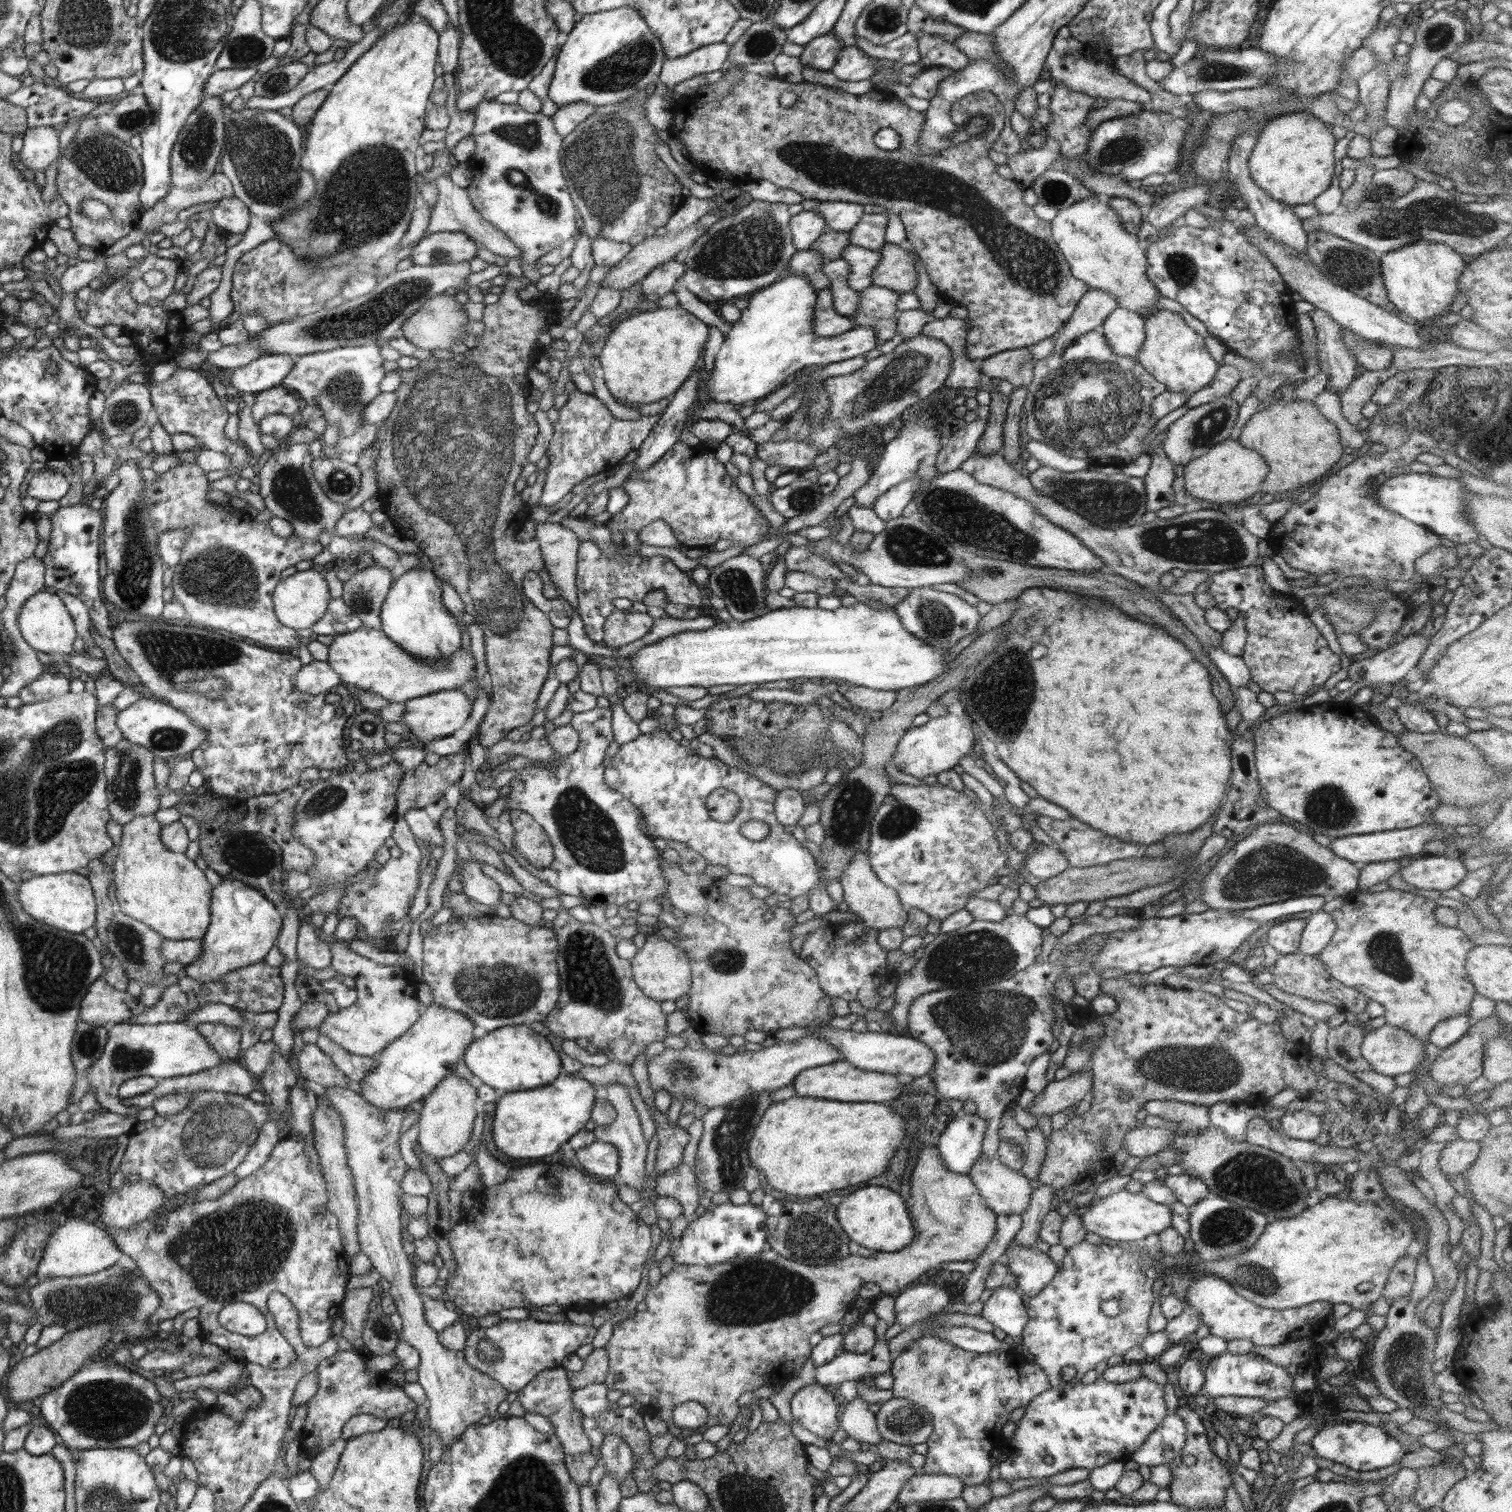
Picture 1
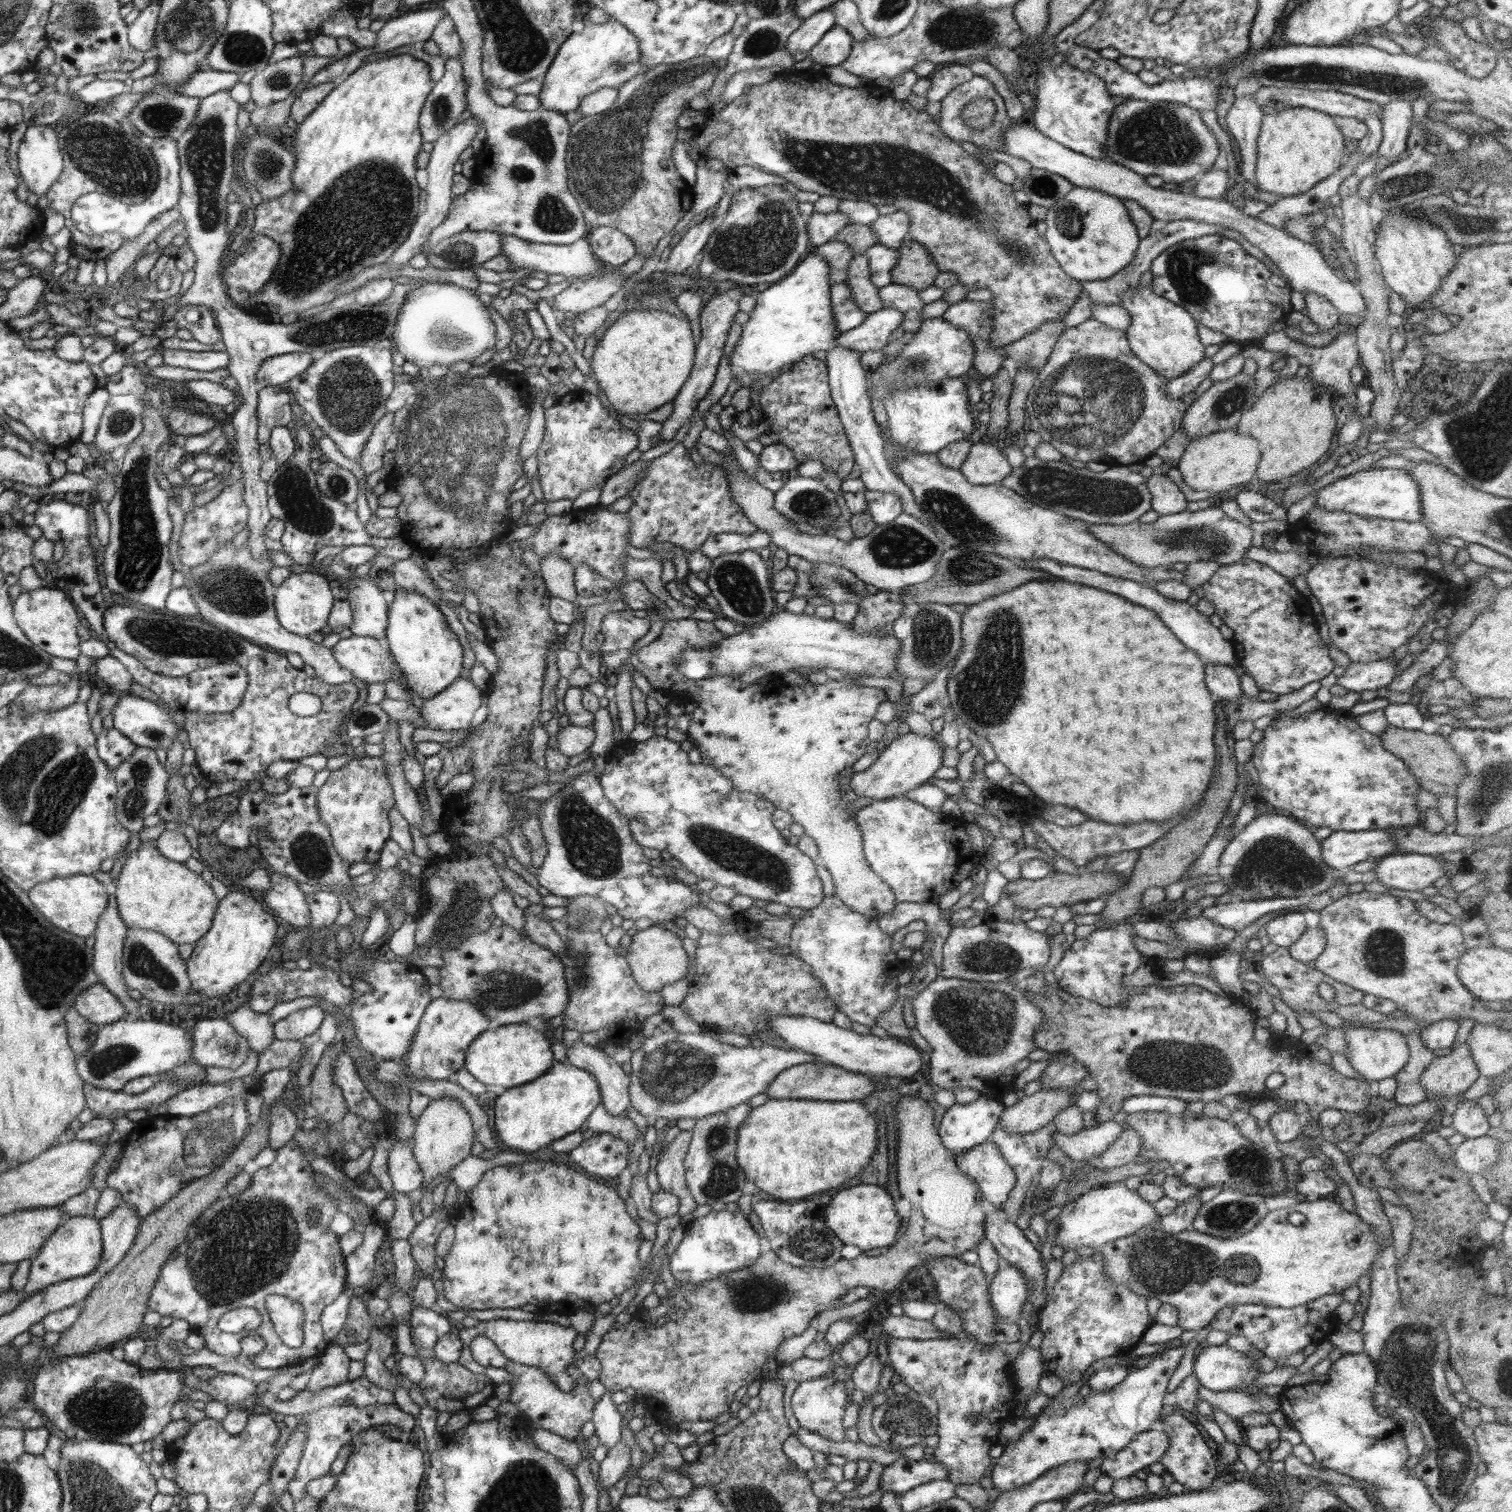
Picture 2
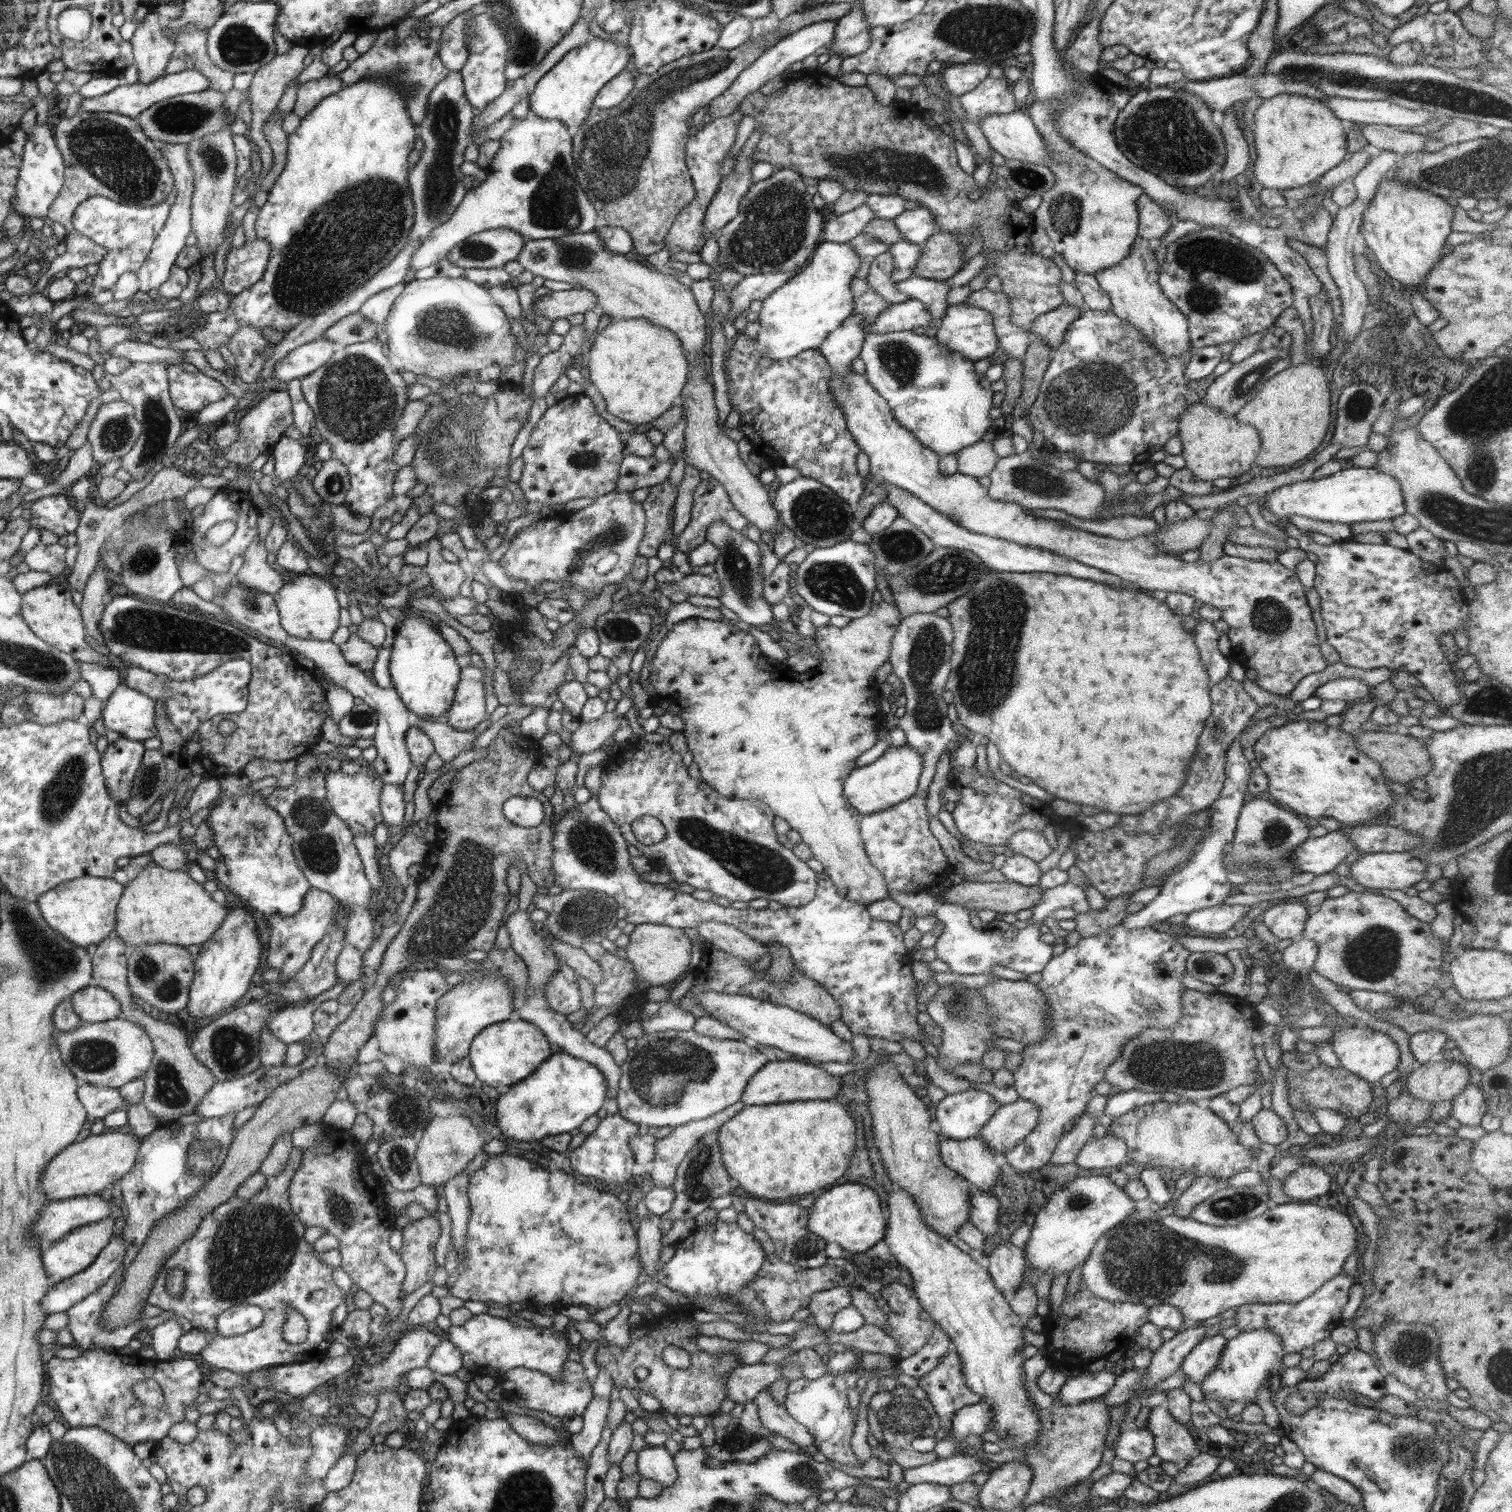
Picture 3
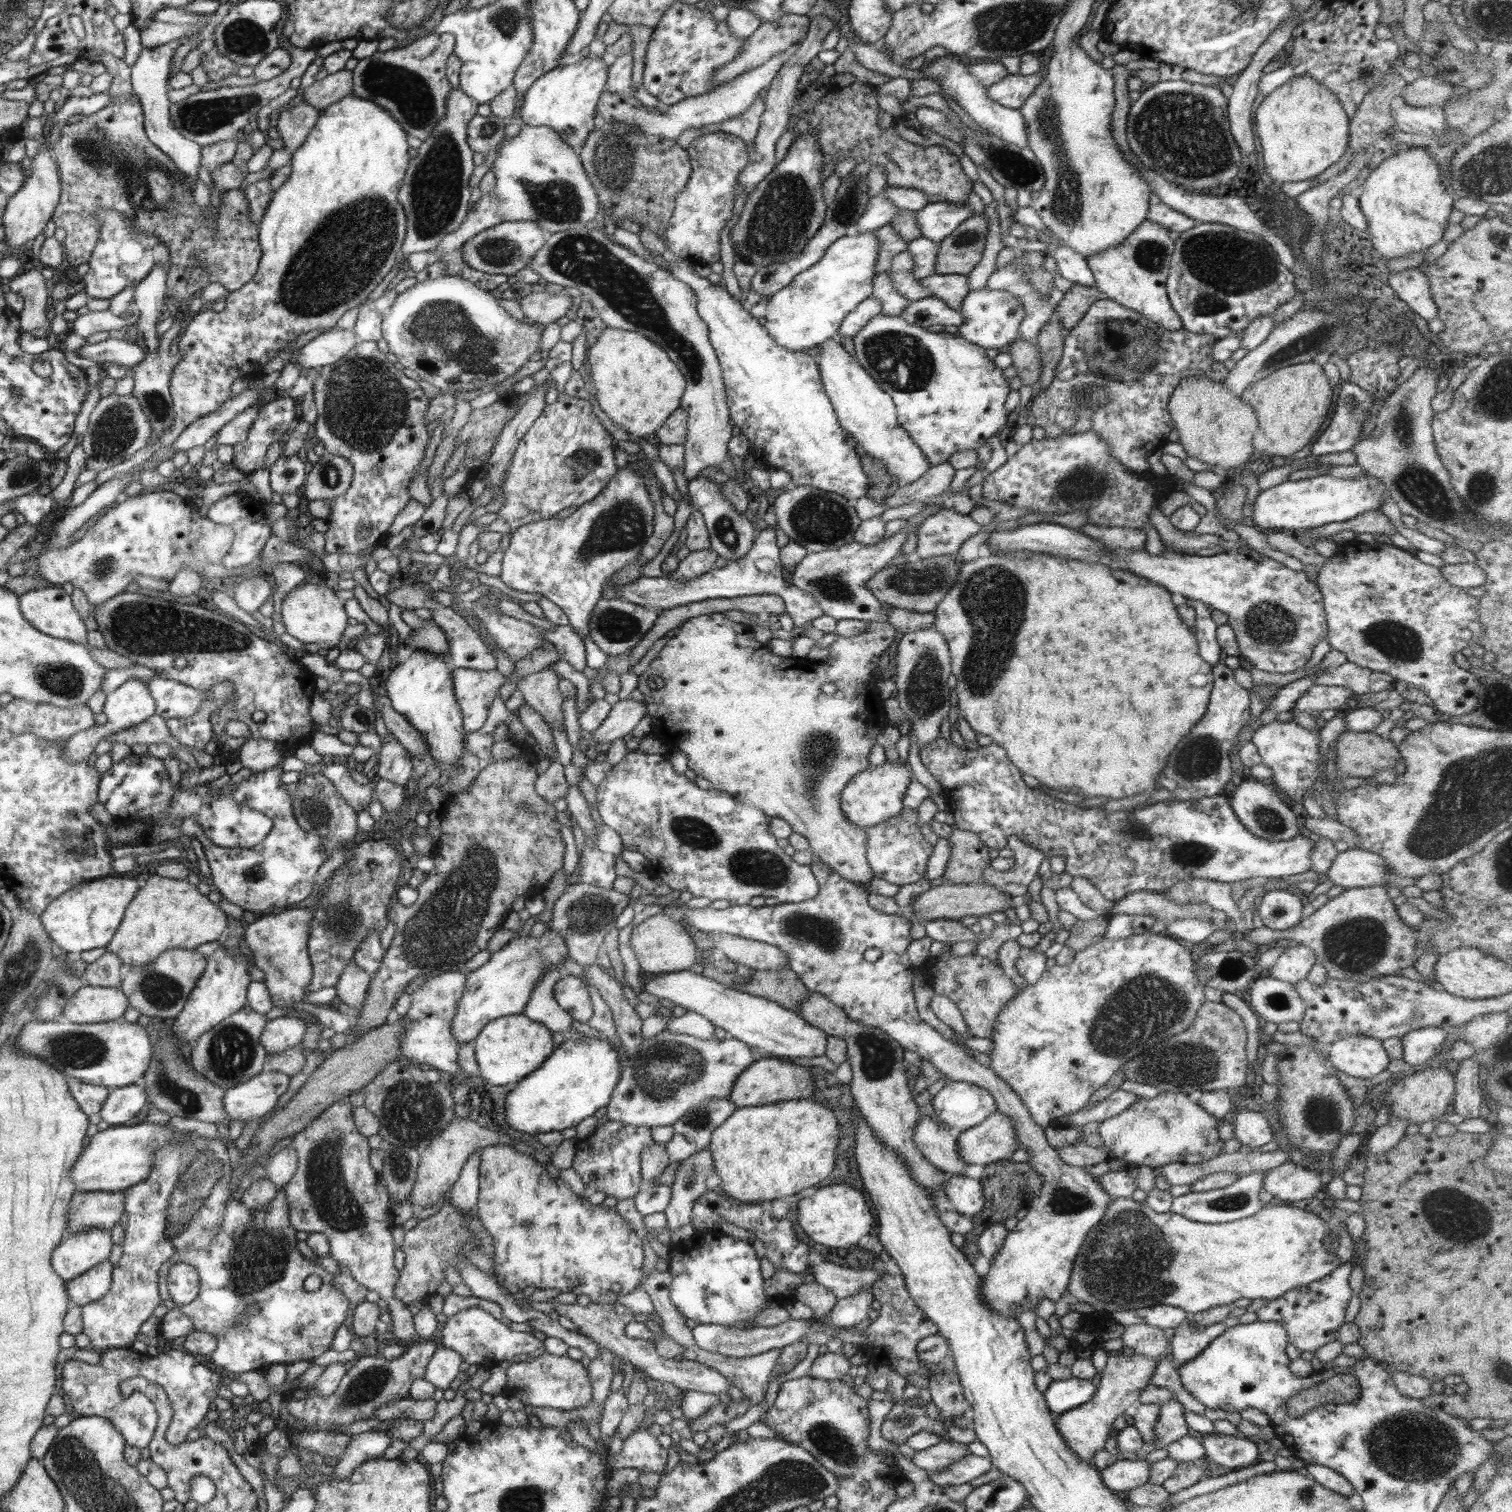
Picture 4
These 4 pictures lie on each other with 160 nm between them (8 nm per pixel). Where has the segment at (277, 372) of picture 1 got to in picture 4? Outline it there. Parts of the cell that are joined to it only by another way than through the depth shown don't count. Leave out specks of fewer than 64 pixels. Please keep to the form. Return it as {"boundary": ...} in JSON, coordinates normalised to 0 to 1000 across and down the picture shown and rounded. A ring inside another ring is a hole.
{"boundary":[[[221,216],[209,222],[198,231],[195,241],[196,243],[212,244],[229,235],[238,227],[235,220]]]}

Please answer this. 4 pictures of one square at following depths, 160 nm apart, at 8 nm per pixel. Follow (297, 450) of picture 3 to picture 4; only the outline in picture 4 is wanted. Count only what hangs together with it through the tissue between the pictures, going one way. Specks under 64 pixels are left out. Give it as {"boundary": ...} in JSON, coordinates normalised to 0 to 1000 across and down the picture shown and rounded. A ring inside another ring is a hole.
{"boundary":[[[187,301],[183,302],[178,311],[178,320],[180,325],[183,325],[184,327],[187,327],[188,325],[190,327],[196,327],[200,321],[202,320],[203,313],[202,306],[200,305],[197,301],[189,302]]]}

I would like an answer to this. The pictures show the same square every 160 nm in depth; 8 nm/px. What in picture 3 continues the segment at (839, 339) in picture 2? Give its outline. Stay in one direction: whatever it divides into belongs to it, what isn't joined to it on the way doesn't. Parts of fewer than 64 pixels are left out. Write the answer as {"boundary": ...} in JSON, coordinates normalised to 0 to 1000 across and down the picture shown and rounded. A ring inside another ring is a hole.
{"boundary":[[[542,160],[533,177],[504,199],[504,204],[501,206],[503,218],[500,221],[502,233],[519,240],[532,231],[542,230],[544,226],[564,207],[563,188],[569,174],[568,168],[562,160]],[[601,198],[599,200],[589,201],[583,205],[578,214],[572,216],[571,220],[593,220],[598,218],[604,218],[608,216],[613,216],[617,209],[614,205],[613,201],[609,198]]]}

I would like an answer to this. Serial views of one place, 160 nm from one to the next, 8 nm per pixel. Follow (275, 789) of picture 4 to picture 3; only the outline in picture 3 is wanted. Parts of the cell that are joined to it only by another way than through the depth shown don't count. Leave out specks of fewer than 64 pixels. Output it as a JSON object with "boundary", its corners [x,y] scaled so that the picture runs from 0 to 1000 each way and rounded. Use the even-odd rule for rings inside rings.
{"boundary":[[[161,511],[146,515],[145,530],[136,542],[141,550],[141,558],[146,563],[141,579],[147,583],[155,593],[157,593],[163,599],[174,603],[175,605],[184,604],[187,606],[194,605],[200,601],[202,591],[205,589],[206,585],[198,573],[194,565],[194,555],[189,546],[187,540],[175,530],[175,524],[164,524],[166,516]],[[169,544],[174,544],[175,548],[171,549]]]}

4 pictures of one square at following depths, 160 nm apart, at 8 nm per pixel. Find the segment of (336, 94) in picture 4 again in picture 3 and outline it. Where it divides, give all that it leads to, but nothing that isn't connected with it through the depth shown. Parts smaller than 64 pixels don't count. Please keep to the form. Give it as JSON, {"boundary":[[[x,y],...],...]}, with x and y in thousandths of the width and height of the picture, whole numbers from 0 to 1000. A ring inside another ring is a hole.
{"boundary":[[[217,50],[212,53],[205,53],[205,54],[199,56],[196,58],[196,66],[194,73],[199,77],[202,77],[214,65],[219,64],[228,58],[228,55],[224,50]]]}

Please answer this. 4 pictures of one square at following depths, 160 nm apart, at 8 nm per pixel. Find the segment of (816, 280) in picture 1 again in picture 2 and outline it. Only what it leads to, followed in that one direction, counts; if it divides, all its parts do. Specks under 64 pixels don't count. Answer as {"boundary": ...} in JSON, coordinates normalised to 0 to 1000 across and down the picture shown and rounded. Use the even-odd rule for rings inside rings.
{"boundary":[[[550,158],[546,161],[539,163],[537,167],[542,167],[549,176],[549,187],[550,188],[560,187],[561,185],[561,175],[565,172],[565,165],[557,159]]]}

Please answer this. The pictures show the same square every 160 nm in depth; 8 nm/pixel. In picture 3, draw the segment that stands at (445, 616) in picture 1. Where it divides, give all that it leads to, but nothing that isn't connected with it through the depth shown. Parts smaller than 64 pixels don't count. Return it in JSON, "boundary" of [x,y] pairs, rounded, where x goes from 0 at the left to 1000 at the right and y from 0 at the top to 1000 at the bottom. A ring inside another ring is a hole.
{"boundary":[[[266,403],[268,405],[266,414],[262,415],[259,427],[257,444],[259,454],[262,456],[268,468],[276,473],[276,475],[293,476],[301,463],[304,442],[302,439],[300,431],[295,423],[283,413],[284,410],[278,410],[276,403]]]}

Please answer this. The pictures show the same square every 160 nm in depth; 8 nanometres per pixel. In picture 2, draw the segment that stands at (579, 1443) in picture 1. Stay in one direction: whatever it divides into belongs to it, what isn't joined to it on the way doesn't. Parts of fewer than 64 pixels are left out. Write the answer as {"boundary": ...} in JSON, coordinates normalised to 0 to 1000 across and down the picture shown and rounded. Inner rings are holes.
{"boundary":[[[335,899],[333,905],[339,909],[337,915],[337,925],[344,934],[345,938],[350,938],[353,944],[364,946],[372,951],[376,951],[381,954],[385,943],[392,937],[394,926],[389,919],[390,913],[382,903],[375,905],[376,909],[382,914],[377,920],[370,919],[367,914],[360,907],[352,903],[347,903],[344,901]]]}

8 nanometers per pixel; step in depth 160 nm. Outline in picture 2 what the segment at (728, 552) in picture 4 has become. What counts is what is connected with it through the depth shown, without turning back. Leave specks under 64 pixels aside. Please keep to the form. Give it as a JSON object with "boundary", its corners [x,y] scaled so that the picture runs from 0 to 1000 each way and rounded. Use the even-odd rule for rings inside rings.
{"boundary":[[[492,364],[488,366],[481,366],[471,370],[471,374],[468,379],[466,385],[476,401],[476,407],[497,416],[512,407],[513,397],[513,392],[510,390],[510,376],[509,372],[504,370],[501,364]]]}

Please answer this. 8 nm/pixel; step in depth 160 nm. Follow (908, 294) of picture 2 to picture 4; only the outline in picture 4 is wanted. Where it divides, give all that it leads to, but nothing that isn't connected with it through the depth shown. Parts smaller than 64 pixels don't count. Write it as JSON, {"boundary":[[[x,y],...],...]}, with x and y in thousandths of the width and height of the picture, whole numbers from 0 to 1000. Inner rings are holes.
{"boundary":[[[618,181],[607,186],[616,192],[616,196],[622,197],[631,205],[635,205],[637,198],[642,192],[640,182]]]}

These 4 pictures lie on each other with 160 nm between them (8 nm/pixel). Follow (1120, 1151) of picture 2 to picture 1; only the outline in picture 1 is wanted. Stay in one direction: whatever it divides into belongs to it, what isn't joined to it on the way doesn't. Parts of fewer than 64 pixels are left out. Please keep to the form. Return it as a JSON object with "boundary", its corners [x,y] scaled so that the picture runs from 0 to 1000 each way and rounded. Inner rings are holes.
{"boundary":[[[754,743],[744,750],[742,759],[747,765],[754,766],[762,765],[771,760],[778,748],[780,747],[775,748],[772,745],[760,745]]]}

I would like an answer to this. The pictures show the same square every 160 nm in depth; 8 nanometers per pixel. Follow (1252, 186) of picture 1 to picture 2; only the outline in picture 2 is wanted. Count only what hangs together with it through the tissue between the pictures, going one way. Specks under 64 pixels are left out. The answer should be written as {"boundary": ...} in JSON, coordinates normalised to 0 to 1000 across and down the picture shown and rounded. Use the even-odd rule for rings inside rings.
{"boundary":[[[829,50],[821,52],[817,57],[817,66],[811,76],[811,83],[821,103],[820,115],[827,122],[831,121],[831,92],[835,85],[836,74],[829,66],[829,62],[833,60],[833,54]]]}

